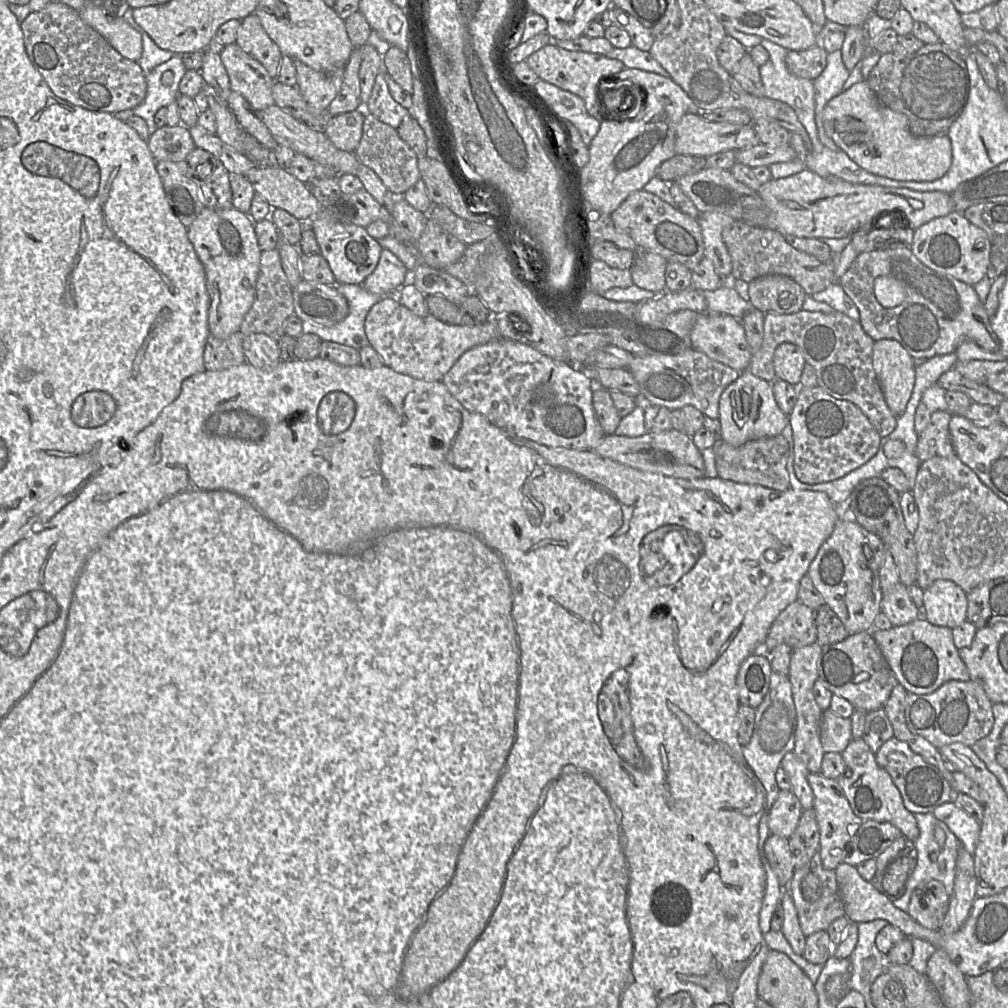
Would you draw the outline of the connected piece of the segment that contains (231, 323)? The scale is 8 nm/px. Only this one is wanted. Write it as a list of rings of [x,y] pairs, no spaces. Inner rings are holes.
[[[205,207],[187,228],[188,238],[205,270],[209,332],[220,339],[240,331],[241,323],[255,300],[262,251],[254,224],[248,214],[234,207],[221,210]]]

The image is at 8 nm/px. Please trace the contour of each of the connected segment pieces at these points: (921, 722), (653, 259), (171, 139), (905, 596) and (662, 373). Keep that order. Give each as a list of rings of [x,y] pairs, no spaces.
[[[973,679],[951,680],[931,694],[907,692],[906,725],[912,733],[922,736],[938,749],[951,743],[962,743],[970,747],[991,731],[994,723],[992,705],[980,682]]]
[[[637,246],[636,257],[630,268],[633,284],[639,288],[652,292],[660,292],[665,290],[665,269],[668,261],[655,253],[639,250]]]
[[[182,124],[157,128],[147,143],[156,161],[185,161],[188,154],[196,147],[189,128]]]
[[[900,582],[883,595],[881,611],[894,627],[903,626],[921,617],[920,610],[909,596],[908,587]]]
[[[695,349],[676,355],[634,355],[628,370],[638,383],[640,394],[645,401],[670,410],[680,410],[690,405],[713,419],[719,417],[719,399],[723,390],[740,374],[737,370],[712,360]]]

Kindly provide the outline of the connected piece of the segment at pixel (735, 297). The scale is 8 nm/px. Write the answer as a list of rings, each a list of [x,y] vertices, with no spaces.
[[[720,286],[716,290],[699,290],[706,300],[707,312],[726,314],[740,319],[754,309],[751,303],[741,298],[734,288]]]

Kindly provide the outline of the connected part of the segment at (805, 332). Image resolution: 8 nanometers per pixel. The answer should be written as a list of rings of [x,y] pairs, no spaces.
[[[801,309],[793,314],[768,313],[764,316],[762,345],[752,355],[746,370],[767,382],[774,382],[773,355],[777,346],[784,342],[792,343],[801,350],[806,363],[816,372],[817,386],[830,396],[847,400],[860,408],[881,438],[894,431],[898,417],[887,405],[873,368],[875,341],[863,330],[859,321],[838,311],[823,313]]]

